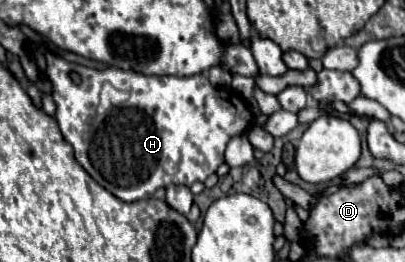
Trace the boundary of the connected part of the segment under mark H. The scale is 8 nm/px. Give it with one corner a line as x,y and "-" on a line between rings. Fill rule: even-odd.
33,45
33,53
35,53
37,65
43,69
43,73
53,83
53,101
57,105
55,119
59,123
59,129
61,129
65,141
73,147
77,163
101,187
105,187
109,193
113,193
117,199
121,199
125,203
133,203
133,201
151,197
155,189
167,187
171,183
185,185
185,187
191,187
195,181
203,183
223,163
223,153
225,153
227,141
235,135
249,131
253,125
253,115
251,115
245,99
235,89
213,87
203,73
189,75
189,77
169,77
169,75
157,77
157,75
141,75
135,71
121,71
121,69
113,69
113,67
109,67
105,71
97,71
91,67
69,63
39,45
-
71,73
77,73
81,77
79,85
73,83
-
105,83
111,83
115,89
121,89
129,95
123,109
119,109
115,115
111,115
111,119
101,117
97,113
99,93

